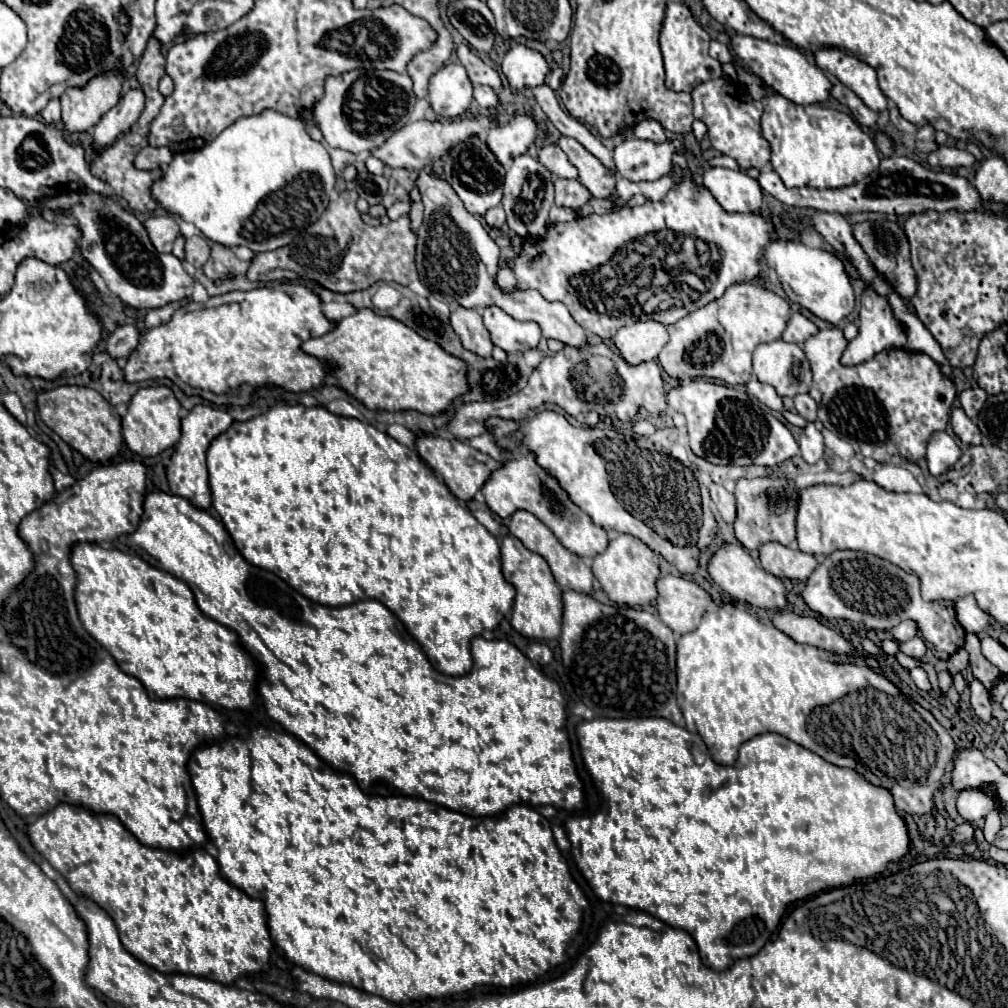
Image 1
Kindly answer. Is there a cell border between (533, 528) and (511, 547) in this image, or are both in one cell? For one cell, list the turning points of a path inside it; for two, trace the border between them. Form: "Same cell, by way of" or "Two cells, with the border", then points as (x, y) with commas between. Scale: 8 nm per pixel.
Two cells, with the border (510, 534), (517, 537), (526, 549), (537, 553), (546, 560), (554, 574), (556, 583), (563, 590)

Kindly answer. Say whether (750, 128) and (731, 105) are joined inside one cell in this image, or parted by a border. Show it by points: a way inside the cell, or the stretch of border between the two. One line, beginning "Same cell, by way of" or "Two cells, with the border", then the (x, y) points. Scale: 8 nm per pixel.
Same cell, by way of (743, 116)

